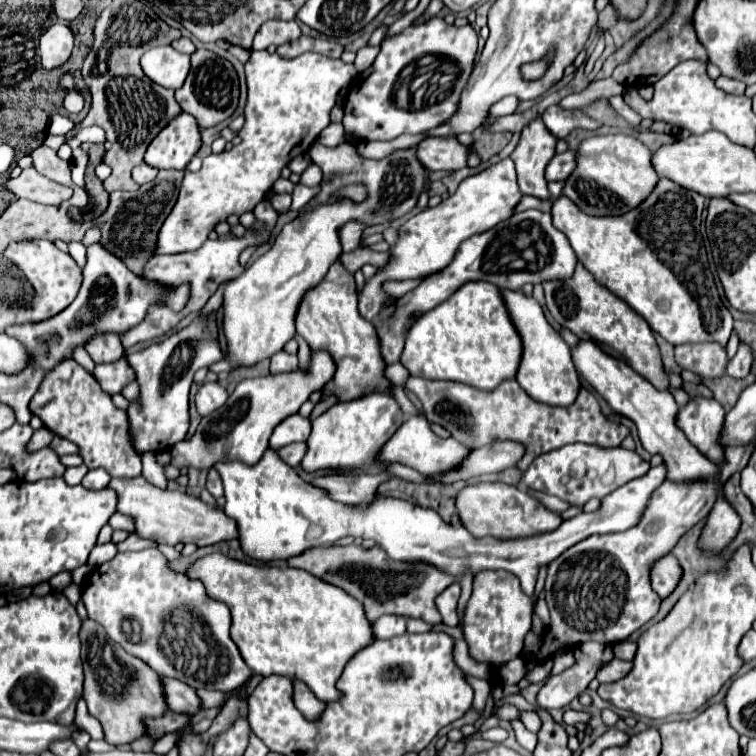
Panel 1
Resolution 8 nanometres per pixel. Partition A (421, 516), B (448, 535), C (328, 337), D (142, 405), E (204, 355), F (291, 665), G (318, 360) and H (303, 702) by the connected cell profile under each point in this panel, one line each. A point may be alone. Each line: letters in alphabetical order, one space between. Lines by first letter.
A B
C
D E
F
G
H

